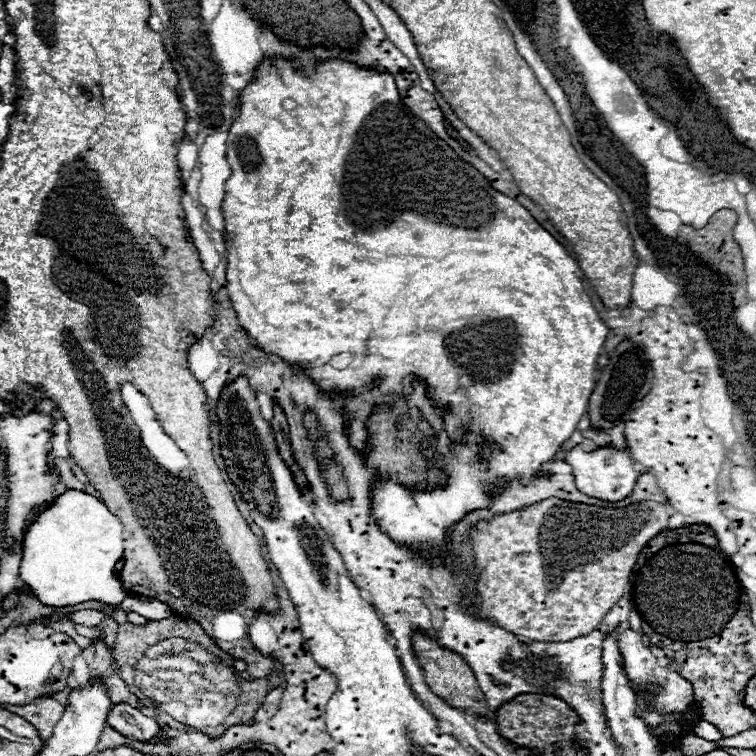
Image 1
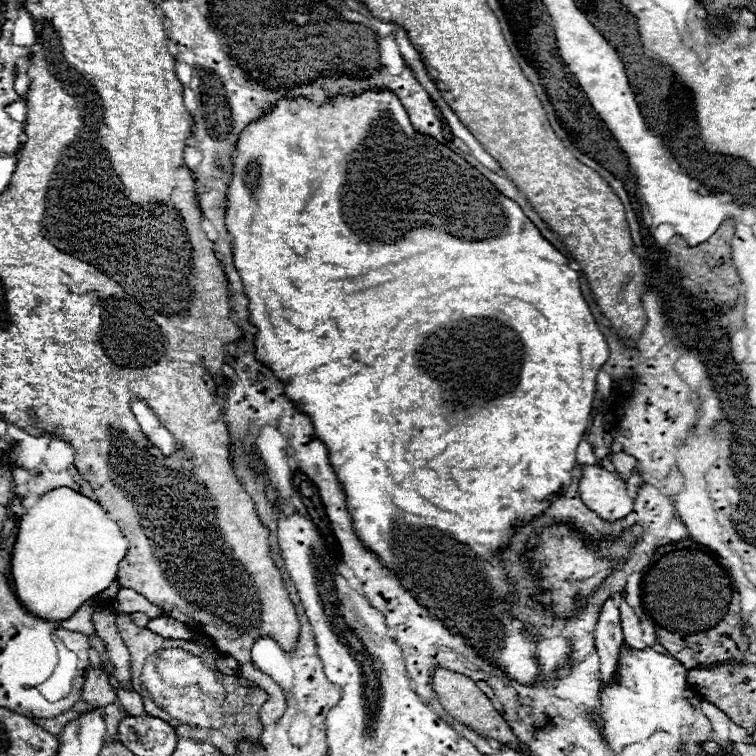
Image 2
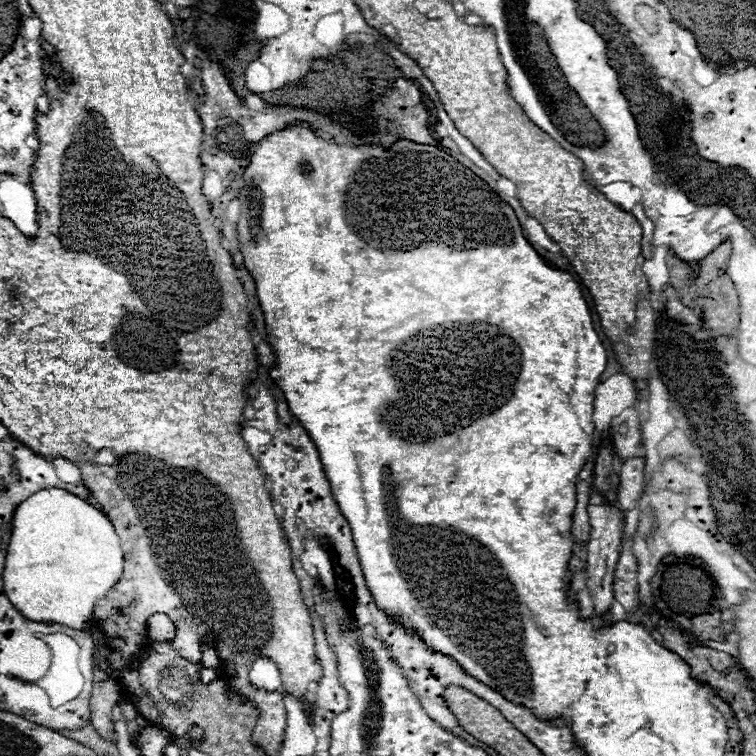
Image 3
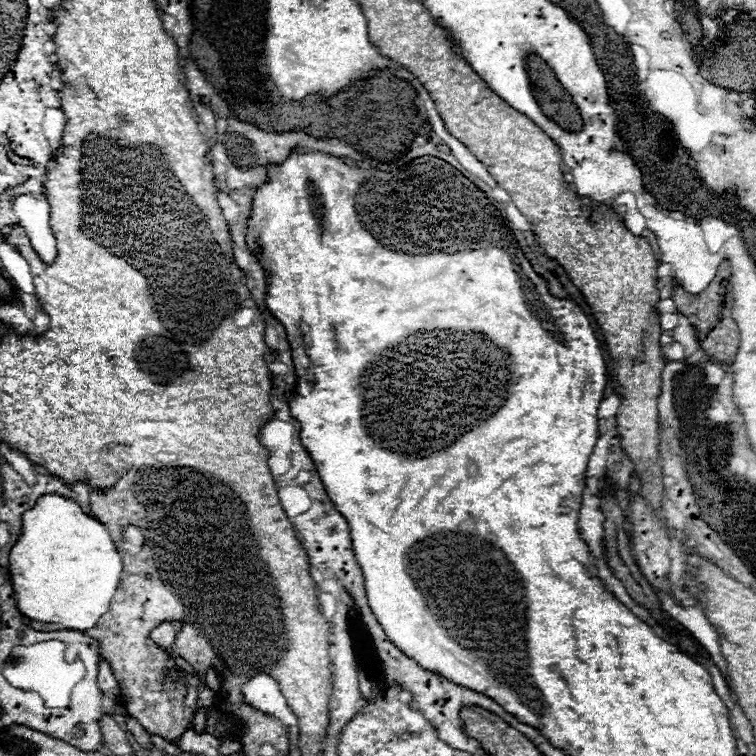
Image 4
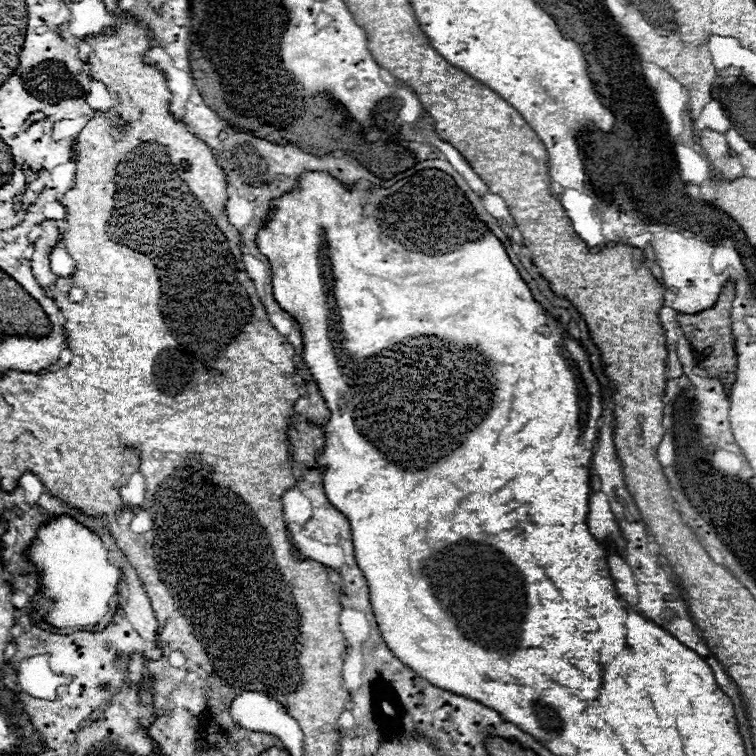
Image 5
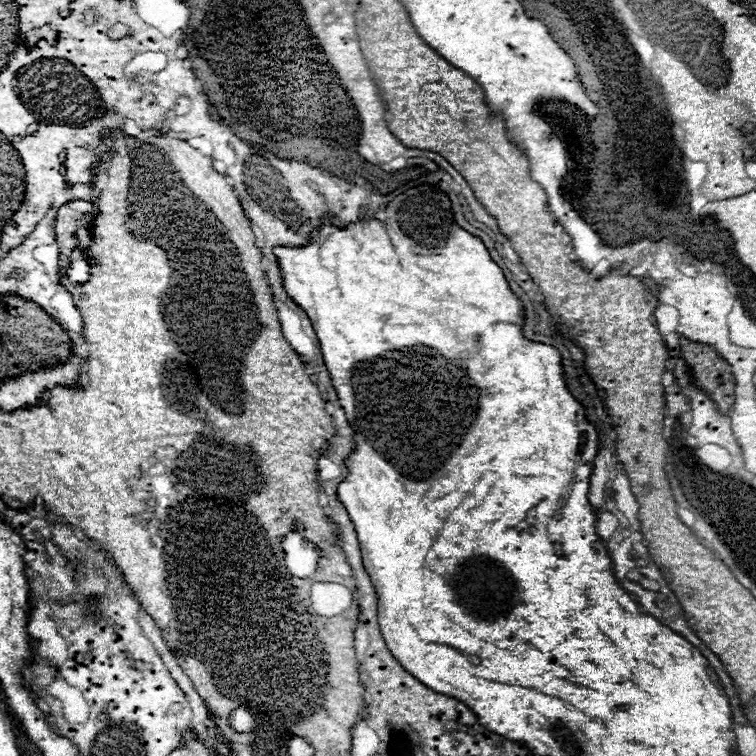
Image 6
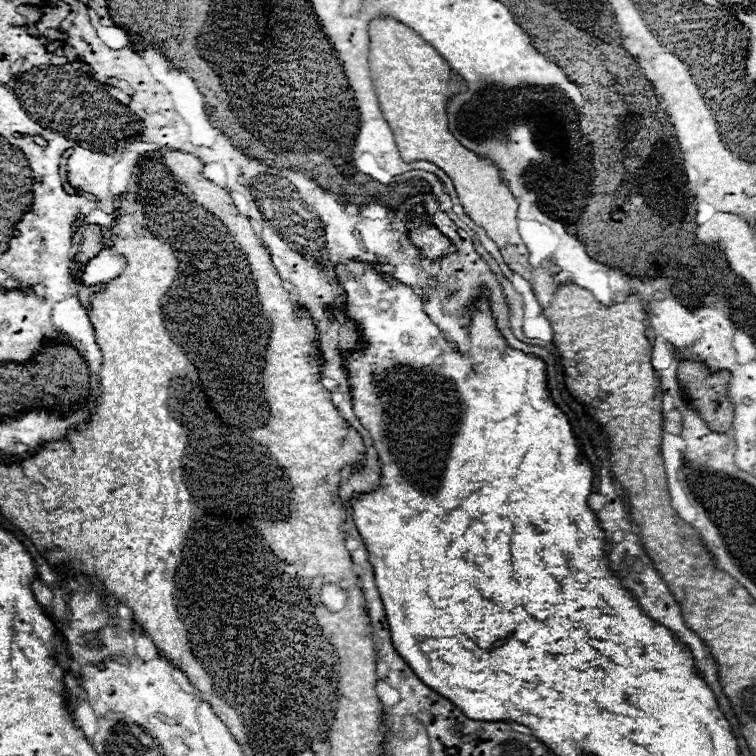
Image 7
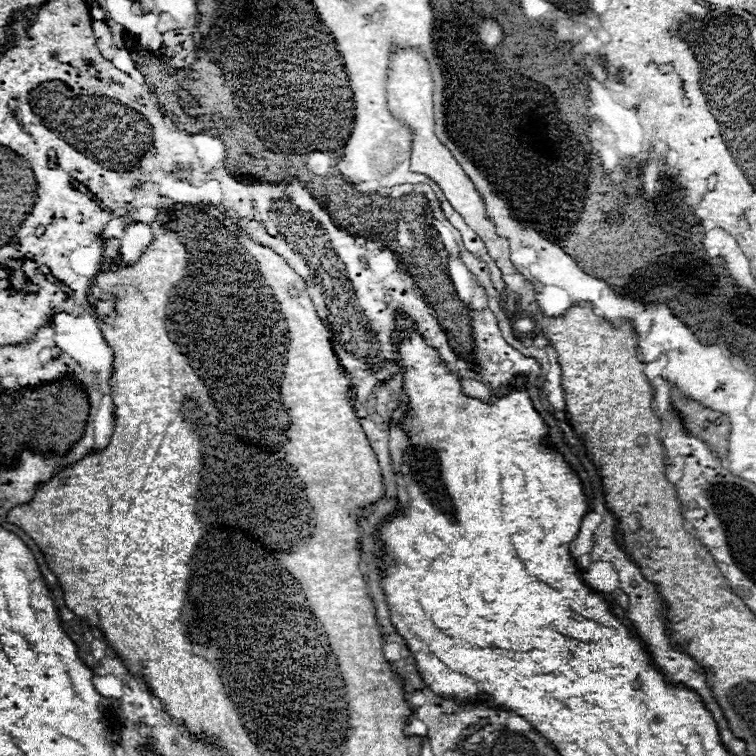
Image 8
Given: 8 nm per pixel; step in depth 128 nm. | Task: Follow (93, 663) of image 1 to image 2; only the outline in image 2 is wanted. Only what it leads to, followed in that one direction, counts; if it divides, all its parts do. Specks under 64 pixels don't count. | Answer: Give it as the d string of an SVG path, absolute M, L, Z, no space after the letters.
M88 666L86 670L86 682L82 688L82 698L90 706L106 706L116 700L116 690L110 686L110 678L104 668Z

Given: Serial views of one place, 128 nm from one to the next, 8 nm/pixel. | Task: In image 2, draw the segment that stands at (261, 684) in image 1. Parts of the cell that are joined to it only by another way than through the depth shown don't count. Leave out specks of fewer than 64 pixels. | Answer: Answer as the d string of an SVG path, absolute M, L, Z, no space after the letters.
M220 676L220 680L224 682L224 688L226 688L226 692L228 692L228 700L225 700L225 704L222 707L222 710L225 711L224 726L218 728L218 730L206 730L206 728L196 728L196 726L180 724L178 720L174 720L170 714L166 714L162 708L158 708L156 704L152 704L150 700L148 700L148 702L144 700L144 710L146 710L146 714L156 716L156 718L168 722L168 724L170 724L180 736L184 736L184 738L208 742L208 744L216 746L216 748L222 750L222 752L234 754L234 752L236 752L236 742L238 742L242 736L244 736L244 738L252 738L254 742L260 740L262 724L260 724L260 718L258 718L258 710L260 710L260 706L262 706L268 698L266 698L266 692L260 690L258 686L244 686L238 676L224 676L224 678Z

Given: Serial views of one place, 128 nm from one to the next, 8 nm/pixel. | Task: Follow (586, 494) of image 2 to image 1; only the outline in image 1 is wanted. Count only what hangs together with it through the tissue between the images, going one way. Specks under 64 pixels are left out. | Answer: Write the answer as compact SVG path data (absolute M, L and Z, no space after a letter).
M578 444L574 448L562 448L562 460L572 466L572 476L576 480L576 486L580 492L584 492L588 496L596 496L600 500L608 500L608 502L618 502L618 500L626 498L632 492L636 478L638 478L636 462L630 458L630 454L626 450L620 450L614 444L596 448L592 452L584 452L582 444Z

